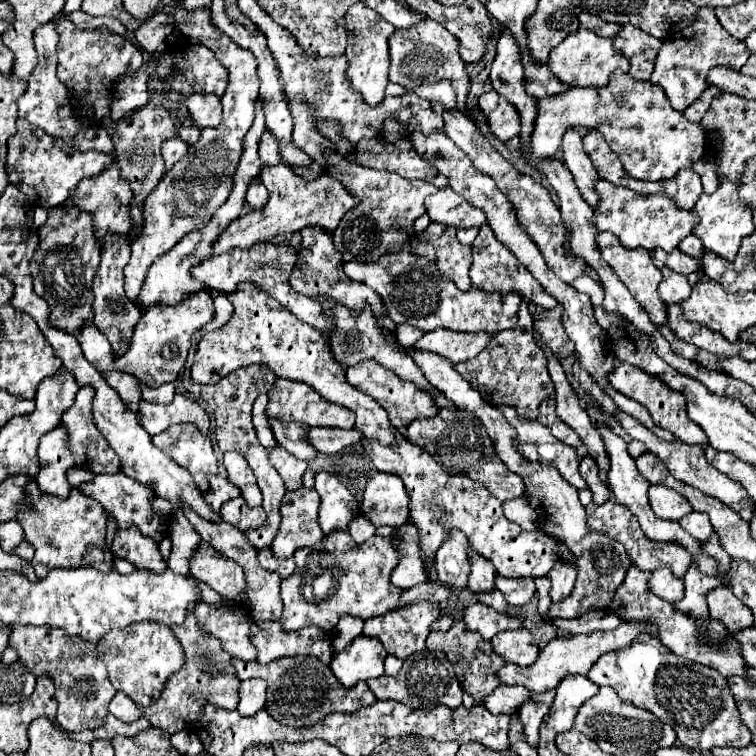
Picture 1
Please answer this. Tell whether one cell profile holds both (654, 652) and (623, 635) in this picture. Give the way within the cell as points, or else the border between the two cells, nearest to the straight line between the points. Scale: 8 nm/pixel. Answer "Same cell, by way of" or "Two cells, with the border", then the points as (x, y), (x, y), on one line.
Two cells, with the border (587, 676), (589, 669), (592, 668), (602, 654), (629, 646), (641, 633), (652, 633), (654, 636), (657, 636)

